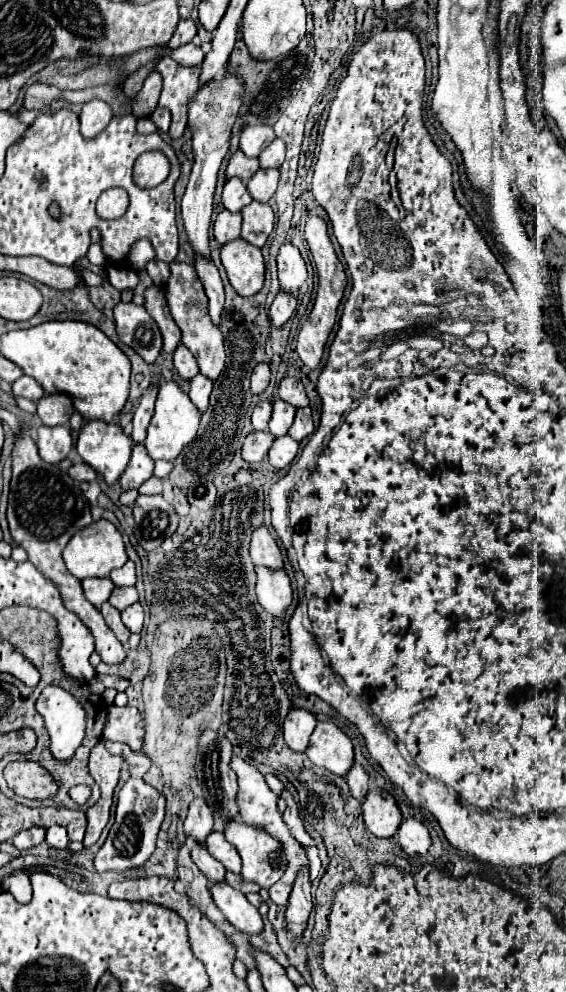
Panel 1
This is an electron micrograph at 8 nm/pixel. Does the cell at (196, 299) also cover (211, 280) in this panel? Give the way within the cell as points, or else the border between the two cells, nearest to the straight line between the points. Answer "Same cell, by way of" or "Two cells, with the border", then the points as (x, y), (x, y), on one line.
Two cells, with the border (194, 266), (208, 298), (209, 314), (214, 323), (218, 325)

